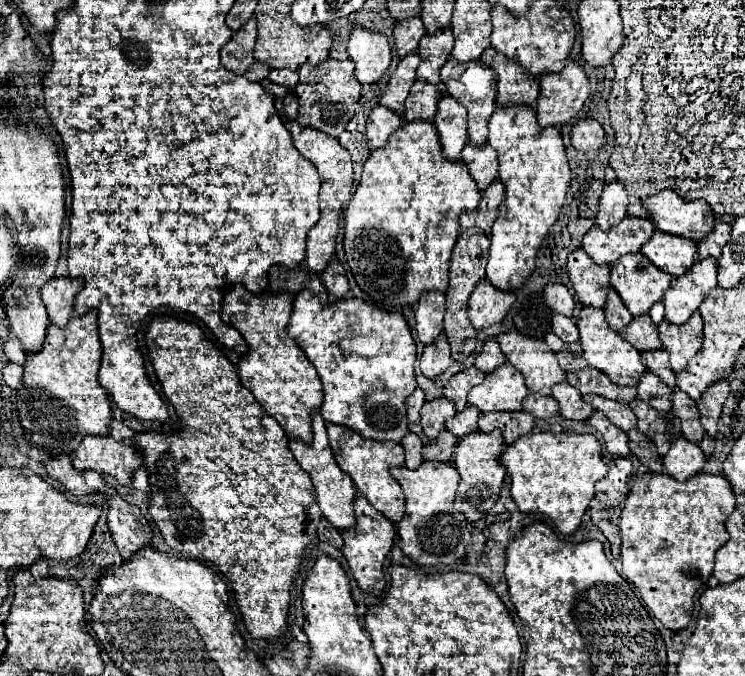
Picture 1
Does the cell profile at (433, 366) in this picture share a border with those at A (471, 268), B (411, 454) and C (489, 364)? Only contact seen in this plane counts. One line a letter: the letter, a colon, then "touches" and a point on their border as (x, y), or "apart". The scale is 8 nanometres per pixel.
A: touches (449, 344)
B: apart
C: apart

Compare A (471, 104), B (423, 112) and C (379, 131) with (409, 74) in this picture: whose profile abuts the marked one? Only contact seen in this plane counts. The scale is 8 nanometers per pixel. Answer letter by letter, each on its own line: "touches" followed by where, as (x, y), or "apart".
A: apart
B: touches (407, 96)
C: touches (391, 108)

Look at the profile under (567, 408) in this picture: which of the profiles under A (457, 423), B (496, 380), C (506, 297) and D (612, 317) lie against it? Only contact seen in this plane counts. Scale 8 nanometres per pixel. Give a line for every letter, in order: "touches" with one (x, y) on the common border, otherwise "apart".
A: apart
B: apart
C: apart
D: apart

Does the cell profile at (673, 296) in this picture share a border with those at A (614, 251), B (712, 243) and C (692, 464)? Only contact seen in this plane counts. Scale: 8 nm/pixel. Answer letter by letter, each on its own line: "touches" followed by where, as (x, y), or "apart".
A: apart
B: touches (707, 256)
C: apart

